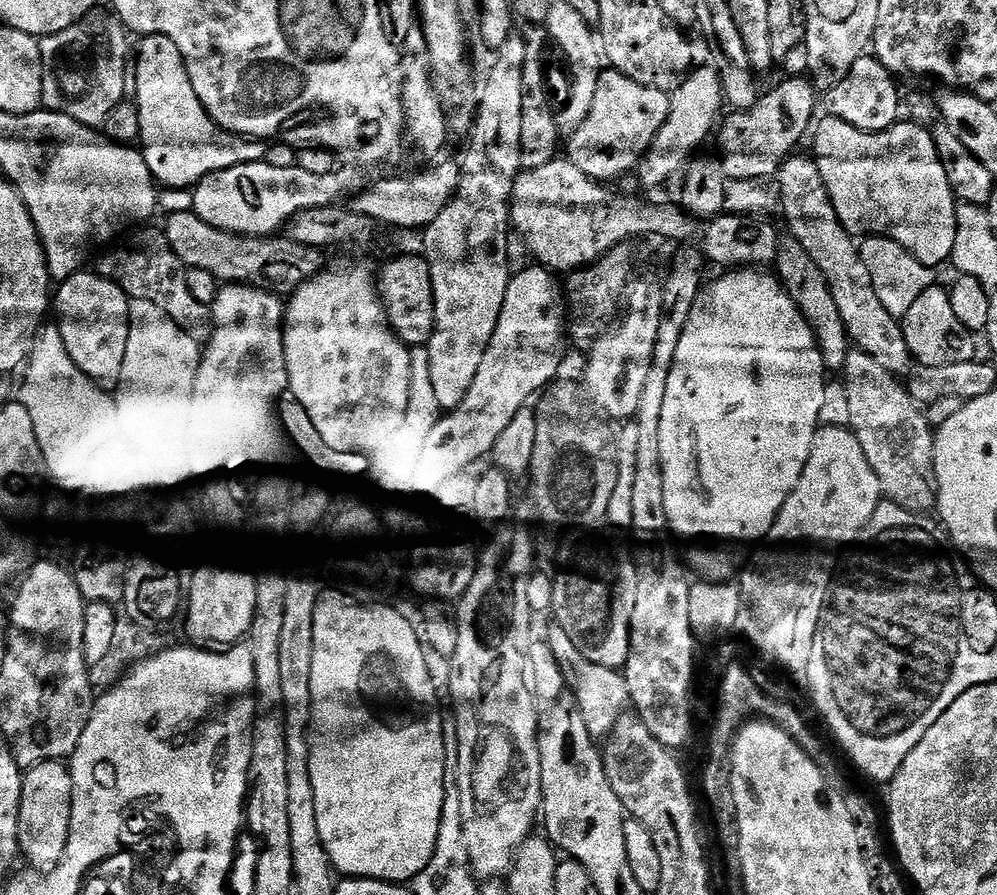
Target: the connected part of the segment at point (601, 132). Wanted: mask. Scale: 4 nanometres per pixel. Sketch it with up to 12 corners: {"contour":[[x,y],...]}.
{"contour":[[601,71],[567,159],[592,180],[633,171],[669,93]]}

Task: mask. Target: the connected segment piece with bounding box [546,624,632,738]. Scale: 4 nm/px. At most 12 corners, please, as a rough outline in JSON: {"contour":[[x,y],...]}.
{"contour":[[566,630],[546,642],[593,738],[632,698],[621,671],[592,662]]}

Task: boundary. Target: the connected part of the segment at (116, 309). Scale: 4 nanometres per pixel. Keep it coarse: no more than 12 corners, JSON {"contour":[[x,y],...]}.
{"contour":[[81,270],[59,281],[66,352],[101,386],[119,385],[130,297]]}

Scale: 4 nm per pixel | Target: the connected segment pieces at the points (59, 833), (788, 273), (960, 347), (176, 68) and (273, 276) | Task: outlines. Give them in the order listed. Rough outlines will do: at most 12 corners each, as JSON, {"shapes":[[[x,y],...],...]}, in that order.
{"shapes":[[[71,769],[25,771],[19,806],[23,859],[50,874],[64,859]],[[784,238],[774,272],[814,330],[829,373],[850,349],[834,294],[814,258]],[[947,287],[927,288],[902,314],[920,368],[977,359]],[[170,38],[134,60],[138,144],[153,180],[188,190],[259,164],[267,143],[212,121]],[[193,211],[162,231],[185,269],[291,294],[326,268],[286,234],[240,236]]]}

